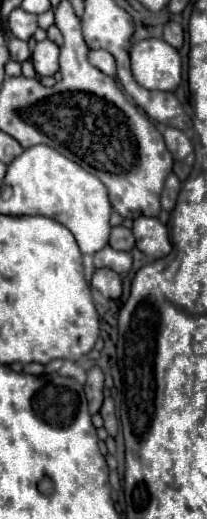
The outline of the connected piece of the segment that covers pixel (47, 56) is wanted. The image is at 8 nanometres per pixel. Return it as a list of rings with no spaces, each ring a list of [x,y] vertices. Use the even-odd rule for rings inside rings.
[[[49,39],[39,41],[33,49],[31,63],[33,63],[39,77],[55,75],[59,71],[59,47]]]

